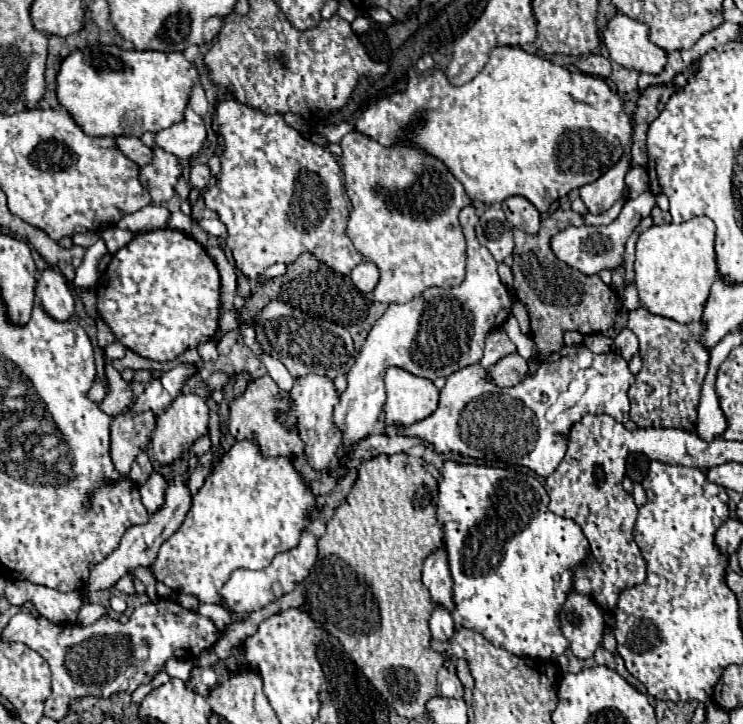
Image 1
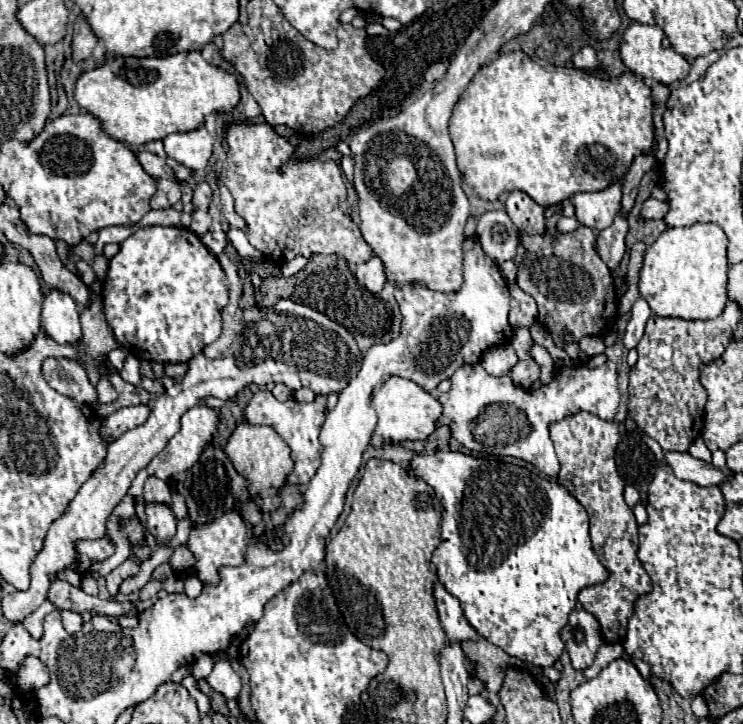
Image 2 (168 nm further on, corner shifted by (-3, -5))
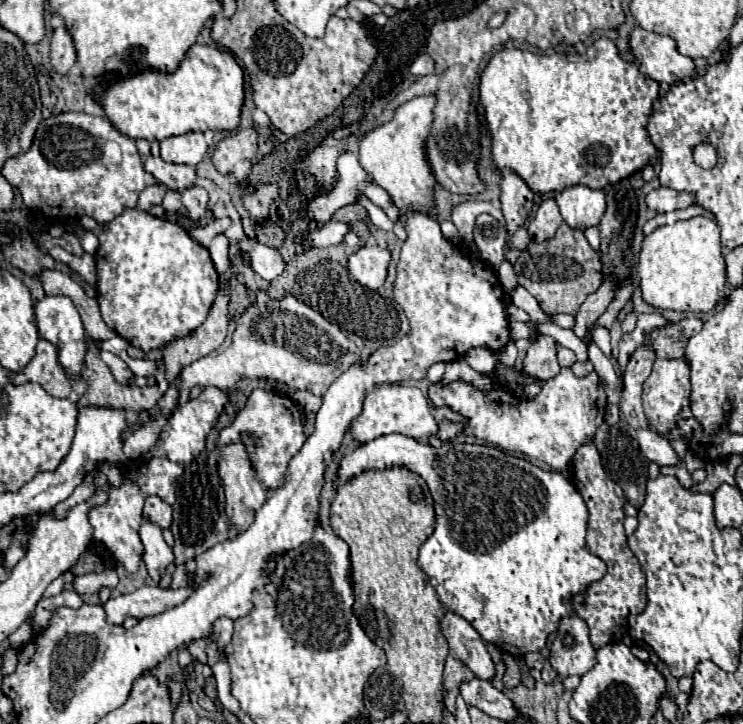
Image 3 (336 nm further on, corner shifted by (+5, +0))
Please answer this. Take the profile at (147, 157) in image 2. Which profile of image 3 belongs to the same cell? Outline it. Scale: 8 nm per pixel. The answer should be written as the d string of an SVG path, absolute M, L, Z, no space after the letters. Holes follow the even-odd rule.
M146 158L144 160L144 168L146 172L150 172L158 182L166 184L172 190L186 190L190 186L194 186L196 182L196 168L194 166L186 166L186 164L170 164L164 162L162 158Z

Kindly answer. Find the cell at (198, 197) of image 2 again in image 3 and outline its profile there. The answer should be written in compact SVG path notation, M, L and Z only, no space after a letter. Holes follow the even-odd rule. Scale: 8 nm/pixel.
M192 186L182 192L182 214L190 220L200 220L206 214L206 204L208 204L208 194L200 186Z

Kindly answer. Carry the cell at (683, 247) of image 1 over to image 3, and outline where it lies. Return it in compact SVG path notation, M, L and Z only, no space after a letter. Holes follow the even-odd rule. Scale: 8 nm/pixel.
M704 216L658 226L642 242L638 276L642 296L648 304L662 310L710 312L726 298L726 264L720 248L720 228Z

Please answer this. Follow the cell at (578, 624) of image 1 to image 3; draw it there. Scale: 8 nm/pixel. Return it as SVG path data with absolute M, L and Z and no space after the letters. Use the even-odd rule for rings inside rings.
M578 616L560 622L550 646L550 664L558 676L582 676L596 664L596 650L588 640L588 626Z

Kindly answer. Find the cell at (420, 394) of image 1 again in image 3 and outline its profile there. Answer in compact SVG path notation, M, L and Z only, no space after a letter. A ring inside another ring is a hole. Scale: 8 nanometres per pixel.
M384 384L384 386L374 388L364 398L362 414L356 416L350 424L350 432L352 432L354 440L360 444L370 442L378 436L394 434L394 432L410 436L414 440L420 440L424 436L436 434L436 430L438 430L438 426L434 422L434 416L432 416L426 396L420 392L420 388L410 386L410 384Z

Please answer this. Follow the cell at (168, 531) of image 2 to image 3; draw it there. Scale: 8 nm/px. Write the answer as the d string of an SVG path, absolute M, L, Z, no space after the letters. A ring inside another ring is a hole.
M144 520L142 522L142 528L140 528L140 538L142 538L142 544L144 544L144 564L148 568L148 574L150 578L158 584L160 582L160 576L166 572L168 564L174 562L174 554L172 554L172 548L164 542L162 538L162 530Z

